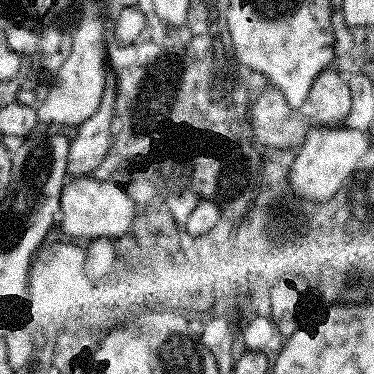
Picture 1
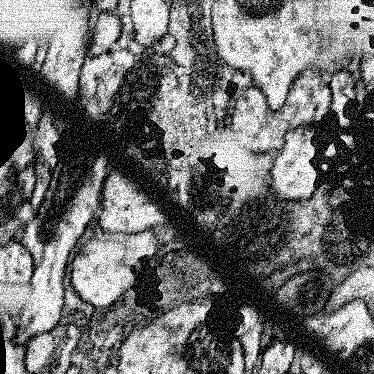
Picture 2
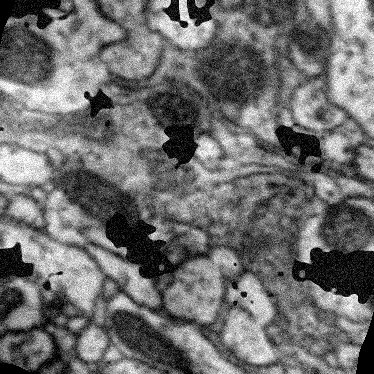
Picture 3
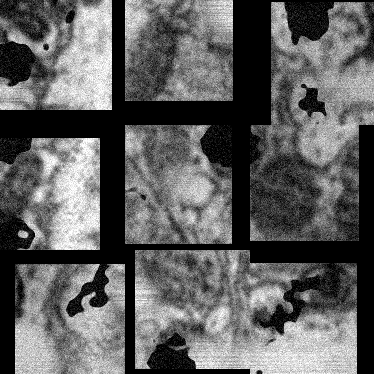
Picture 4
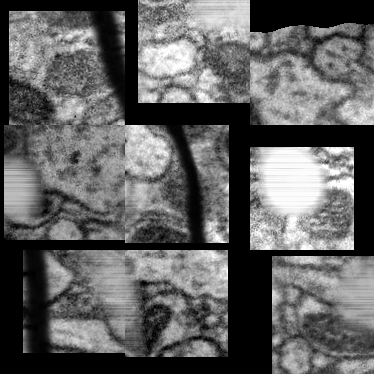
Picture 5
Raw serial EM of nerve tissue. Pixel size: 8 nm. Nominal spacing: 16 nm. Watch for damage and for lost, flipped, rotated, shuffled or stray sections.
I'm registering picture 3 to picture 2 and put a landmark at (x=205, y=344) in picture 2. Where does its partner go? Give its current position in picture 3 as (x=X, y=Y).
(x=340, y=231)

